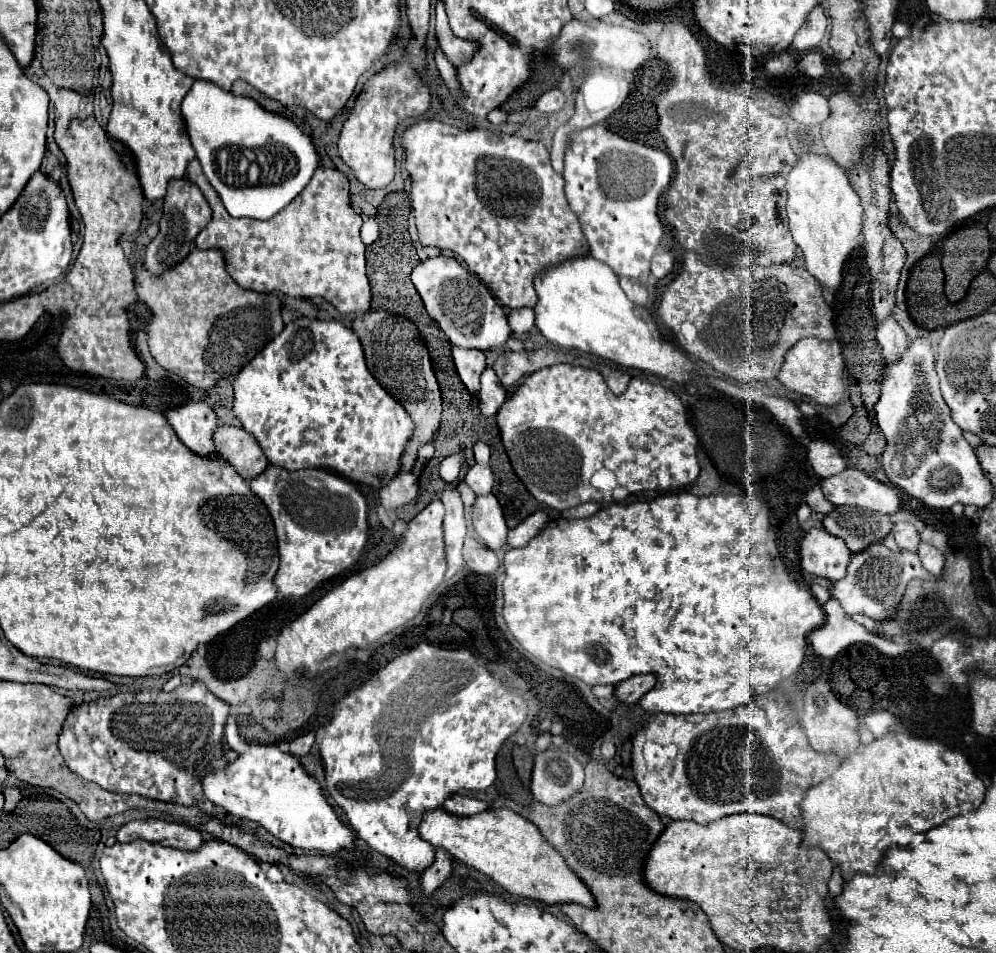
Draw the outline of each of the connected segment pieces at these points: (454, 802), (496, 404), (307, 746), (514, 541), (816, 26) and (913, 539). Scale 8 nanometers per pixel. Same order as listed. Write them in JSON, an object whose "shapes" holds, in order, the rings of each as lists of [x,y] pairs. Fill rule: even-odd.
{"shapes":[[[[454,794],[454,796],[450,796],[450,798],[444,800],[442,808],[444,808],[448,814],[456,814],[456,816],[472,816],[472,814],[484,812],[484,810],[488,808],[488,804],[482,802],[482,800],[474,800],[474,798],[468,798],[468,796]]],[[[486,368],[482,374],[482,388],[478,398],[480,398],[480,410],[484,416],[494,416],[506,400],[506,388],[500,384],[492,368]]],[[[308,732],[308,734],[302,734],[298,738],[294,738],[290,744],[288,744],[288,750],[296,756],[306,756],[314,746],[314,732]]],[[[538,510],[534,514],[530,514],[528,518],[524,518],[514,530],[508,532],[508,542],[512,548],[520,548],[526,546],[546,524],[548,524],[548,514],[544,510]]],[[[818,4],[810,12],[804,26],[798,30],[798,34],[796,34],[794,42],[792,42],[792,50],[798,52],[798,54],[816,50],[822,36],[824,36],[824,32],[826,32],[826,16],[824,16],[824,8]]],[[[896,522],[892,528],[892,536],[894,536],[898,548],[910,550],[910,552],[918,550],[920,536],[918,536],[918,530],[910,522]]]]}

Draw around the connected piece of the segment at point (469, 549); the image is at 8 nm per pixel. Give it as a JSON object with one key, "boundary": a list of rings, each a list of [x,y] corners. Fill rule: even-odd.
{"boundary":[[[474,538],[466,540],[464,558],[468,558],[468,566],[478,574],[494,574],[500,570],[498,554],[488,550],[480,540]]]}

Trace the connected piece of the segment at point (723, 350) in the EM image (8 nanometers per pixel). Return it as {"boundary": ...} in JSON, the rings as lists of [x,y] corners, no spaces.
{"boundary":[[[684,254],[682,272],[666,286],[658,314],[662,322],[672,328],[680,346],[694,358],[710,364],[714,370],[740,380],[740,382],[762,382],[776,378],[782,358],[790,346],[806,336],[824,340],[836,338],[832,324],[832,310],[822,296],[822,288],[808,274],[806,268],[794,264],[770,264],[770,266],[740,266],[720,268],[704,264],[698,254]]]}

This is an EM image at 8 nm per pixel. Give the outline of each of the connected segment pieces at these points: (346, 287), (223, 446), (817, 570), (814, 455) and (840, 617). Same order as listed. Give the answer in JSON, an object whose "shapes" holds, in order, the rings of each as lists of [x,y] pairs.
{"shapes":[[[[196,158],[188,166],[188,178],[202,190],[212,209],[212,222],[196,236],[196,246],[224,250],[226,268],[236,284],[256,292],[322,296],[342,314],[370,310],[370,286],[360,240],[362,218],[350,206],[348,178],[342,172],[320,166],[308,186],[268,221],[230,216]]],[[[222,424],[220,430],[216,430],[216,448],[244,480],[260,476],[270,464],[256,440],[246,434],[244,428]]],[[[822,526],[812,528],[800,543],[801,566],[809,574],[840,580],[852,552],[842,538],[828,534]]],[[[814,440],[806,446],[806,450],[808,450],[808,462],[812,464],[812,470],[820,478],[826,478],[830,474],[838,474],[840,470],[846,468],[846,462],[840,456],[840,450],[828,442]]],[[[830,598],[822,608],[826,614],[826,624],[810,634],[810,642],[822,658],[834,658],[840,650],[844,650],[852,644],[870,644],[884,656],[902,656],[912,650],[904,642],[896,644],[892,640],[886,640],[882,636],[878,638],[876,634],[868,632],[862,624],[854,622],[842,610],[842,606],[840,606],[840,602],[836,602],[836,598]]]]}

